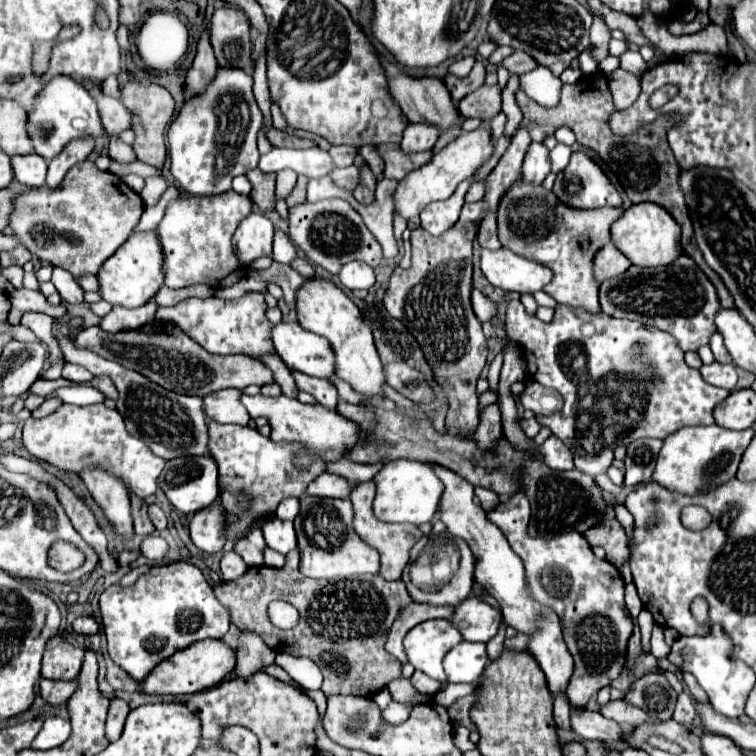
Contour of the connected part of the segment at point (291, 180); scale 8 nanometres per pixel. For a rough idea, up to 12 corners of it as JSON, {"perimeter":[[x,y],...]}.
{"perimeter":[[292,169],[276,173],[276,197],[288,197],[296,185]]}

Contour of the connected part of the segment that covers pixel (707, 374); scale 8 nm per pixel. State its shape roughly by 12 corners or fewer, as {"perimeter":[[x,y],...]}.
{"perimeter":[[714,361],[700,373],[710,385],[734,391],[734,363]]}

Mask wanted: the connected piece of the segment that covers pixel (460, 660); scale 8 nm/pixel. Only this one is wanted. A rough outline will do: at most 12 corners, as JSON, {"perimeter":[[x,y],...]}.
{"perimeter":[[458,643],[444,657],[450,683],[476,681],[486,643]]}

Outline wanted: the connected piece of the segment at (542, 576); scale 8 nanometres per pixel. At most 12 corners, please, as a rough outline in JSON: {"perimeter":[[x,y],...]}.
{"perimeter":[[524,489],[488,511],[574,657],[568,701],[620,677],[634,623],[584,535],[530,537]]}

